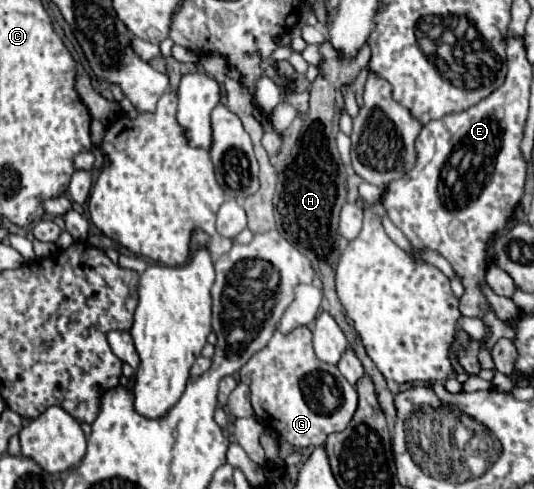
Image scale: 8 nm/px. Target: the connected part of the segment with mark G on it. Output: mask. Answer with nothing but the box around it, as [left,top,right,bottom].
[240,327,358,449]

